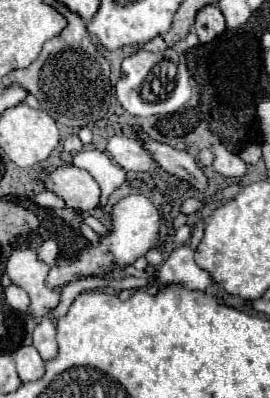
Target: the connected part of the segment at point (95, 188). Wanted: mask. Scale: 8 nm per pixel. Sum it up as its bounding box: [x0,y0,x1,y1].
[43,167,101,211]

